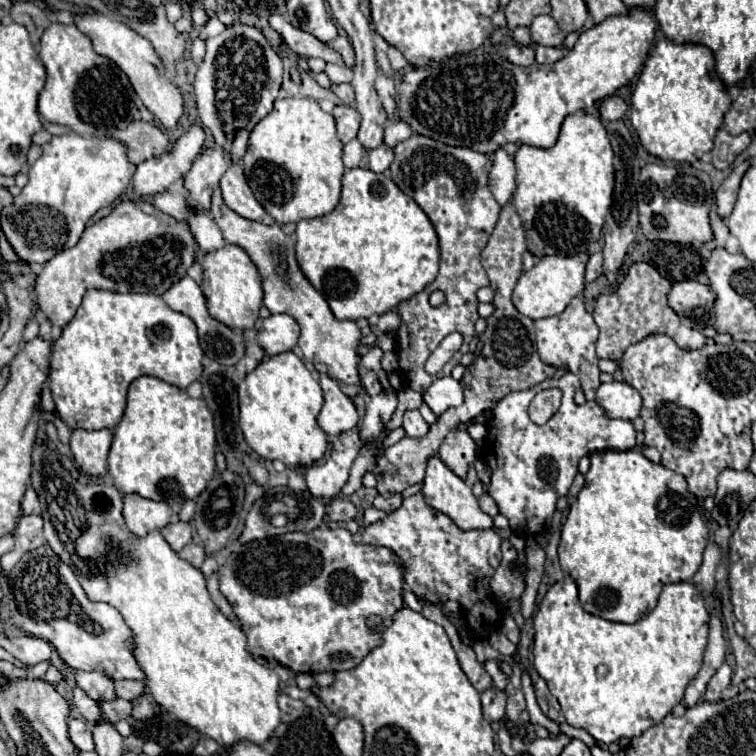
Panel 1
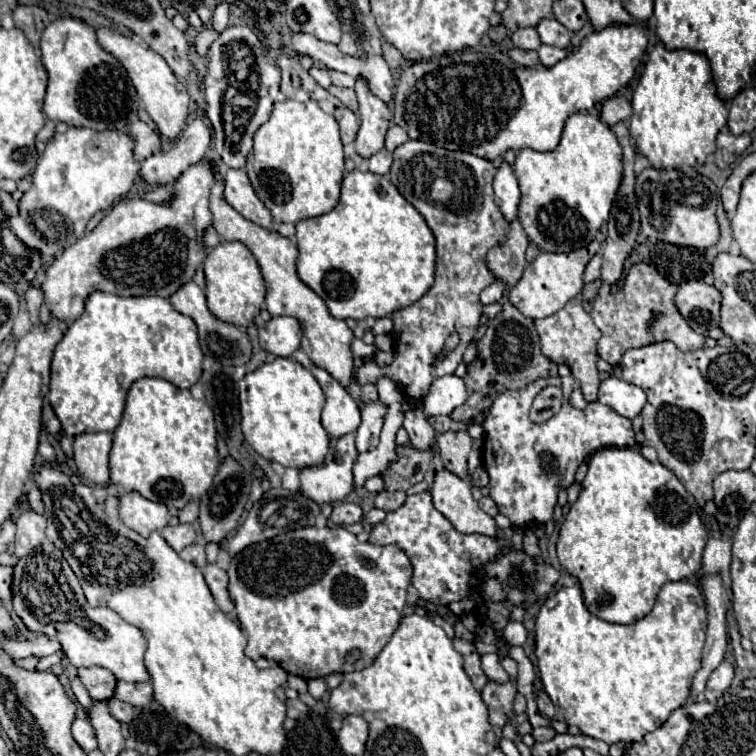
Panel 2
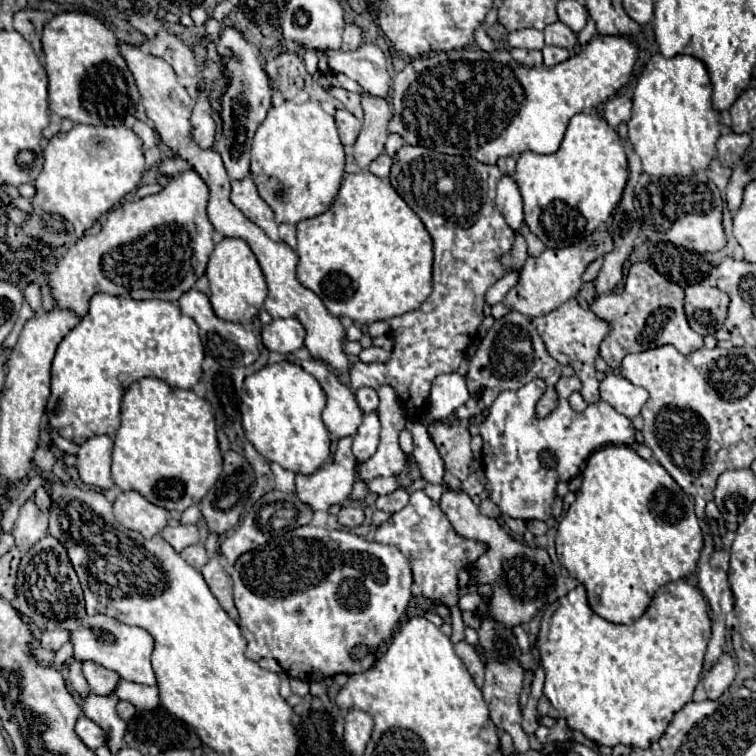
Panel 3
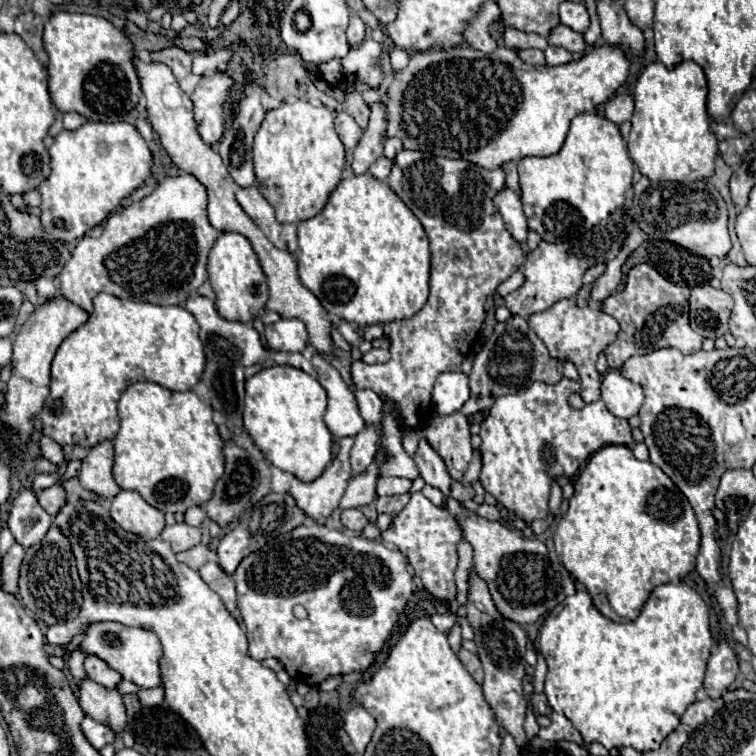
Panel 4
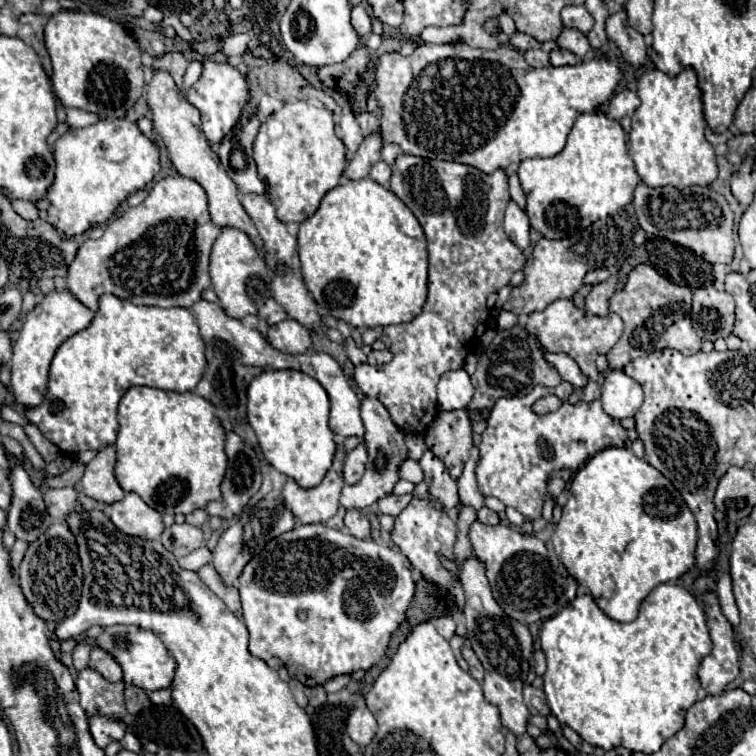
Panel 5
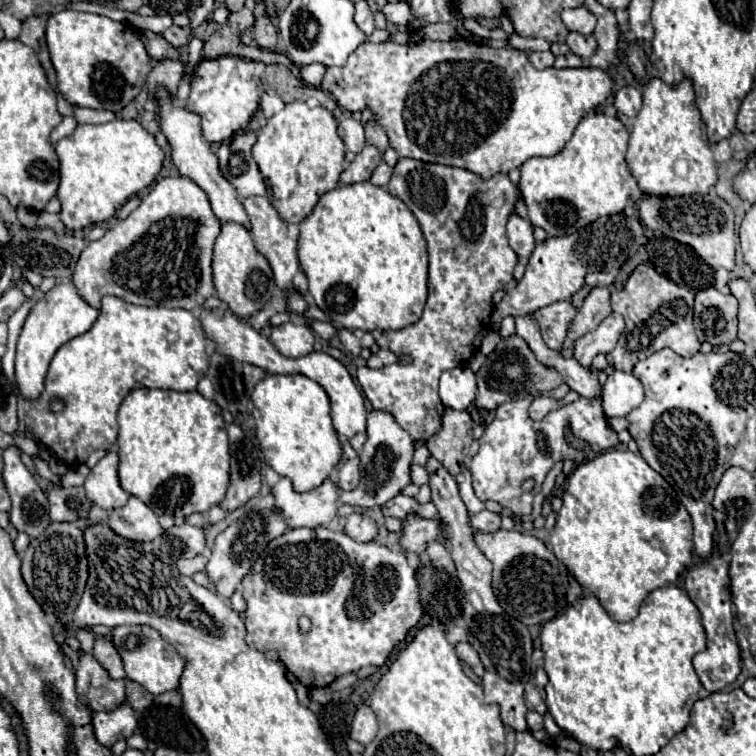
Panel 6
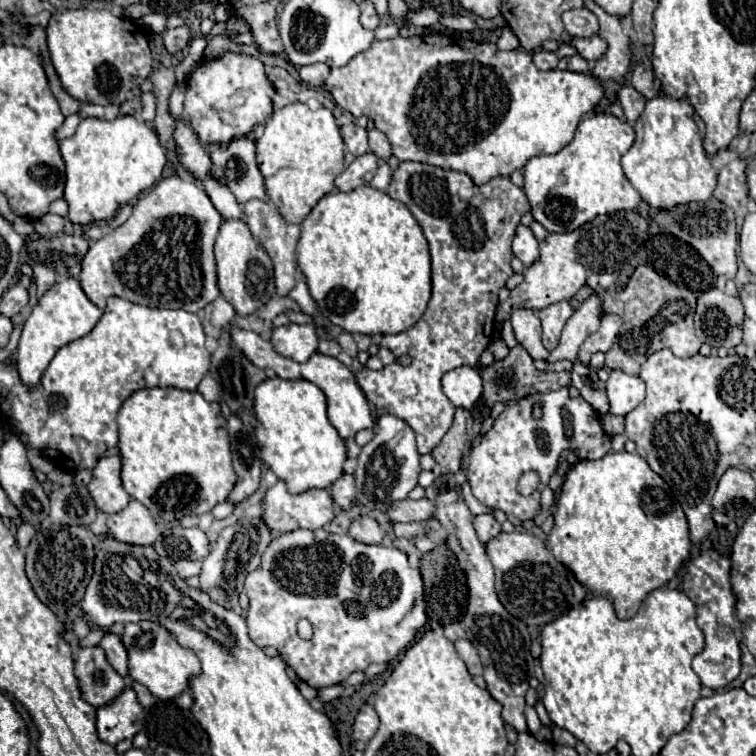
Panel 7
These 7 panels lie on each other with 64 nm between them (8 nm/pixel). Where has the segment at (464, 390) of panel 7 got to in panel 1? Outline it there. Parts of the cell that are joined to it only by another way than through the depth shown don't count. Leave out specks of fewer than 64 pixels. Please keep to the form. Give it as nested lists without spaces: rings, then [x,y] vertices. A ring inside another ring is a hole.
[[[444,376],[444,378],[436,378],[432,382],[432,386],[428,388],[428,392],[424,394],[424,402],[430,406],[430,410],[440,416],[444,414],[448,408],[460,406],[464,402],[464,388],[458,380],[454,380],[452,376]]]

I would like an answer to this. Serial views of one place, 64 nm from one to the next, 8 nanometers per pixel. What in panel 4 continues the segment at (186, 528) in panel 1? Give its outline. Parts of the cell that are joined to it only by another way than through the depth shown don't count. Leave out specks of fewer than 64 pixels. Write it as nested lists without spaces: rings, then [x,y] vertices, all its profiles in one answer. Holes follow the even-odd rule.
[[[174,524],[174,526],[166,526],[162,530],[160,538],[170,542],[172,550],[178,554],[178,552],[184,552],[184,550],[198,546],[202,532],[200,532],[200,528],[194,528],[194,526],[188,526],[188,524]]]

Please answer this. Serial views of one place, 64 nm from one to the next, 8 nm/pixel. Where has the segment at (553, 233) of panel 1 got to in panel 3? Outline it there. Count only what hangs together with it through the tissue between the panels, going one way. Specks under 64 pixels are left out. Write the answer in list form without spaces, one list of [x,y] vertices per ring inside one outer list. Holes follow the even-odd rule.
[[[576,114],[558,152],[540,156],[524,152],[514,180],[524,200],[524,222],[544,246],[562,248],[592,234],[614,212],[628,182],[628,160],[618,132],[600,116]]]

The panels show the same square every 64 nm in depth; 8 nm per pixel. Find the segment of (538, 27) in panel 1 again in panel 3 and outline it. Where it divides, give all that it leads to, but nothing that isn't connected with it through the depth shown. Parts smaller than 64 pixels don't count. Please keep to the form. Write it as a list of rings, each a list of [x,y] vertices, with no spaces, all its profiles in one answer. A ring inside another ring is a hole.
[[[554,22],[554,24],[548,24],[548,28],[544,28],[544,36],[546,36],[546,44],[550,46],[560,46],[560,48],[566,48],[570,52],[574,52],[580,44],[578,44],[578,38],[576,38],[576,32],[572,32],[566,24],[562,22]]]

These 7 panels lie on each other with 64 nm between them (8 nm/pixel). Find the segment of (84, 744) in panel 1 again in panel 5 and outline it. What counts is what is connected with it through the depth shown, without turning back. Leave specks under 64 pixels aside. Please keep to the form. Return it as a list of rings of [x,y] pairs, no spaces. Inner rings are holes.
[[[92,714],[88,722],[90,722],[90,734],[100,748],[106,748],[114,740],[122,740],[130,726],[124,718],[108,718],[102,714]]]

